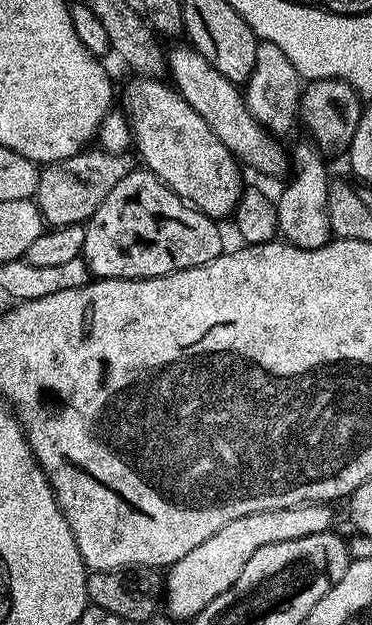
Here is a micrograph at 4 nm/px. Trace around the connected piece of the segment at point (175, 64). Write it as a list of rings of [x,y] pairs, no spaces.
[[[183,44],[168,54],[168,78],[178,95],[200,116],[204,116],[204,124],[212,128],[215,136],[228,147],[239,163],[251,166],[262,174],[282,174],[288,170],[288,154],[274,138],[269,138],[263,128],[246,108],[244,94],[235,83],[230,82],[214,67],[205,56],[193,46]]]

